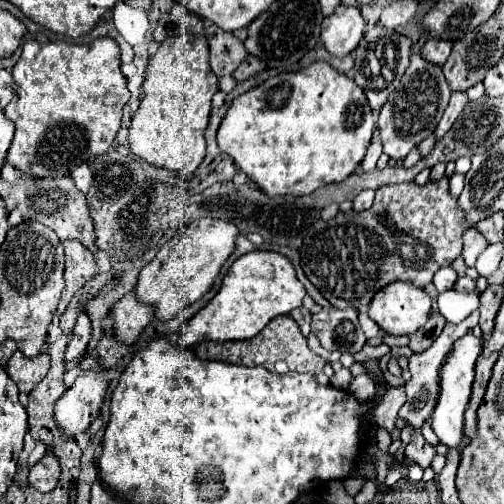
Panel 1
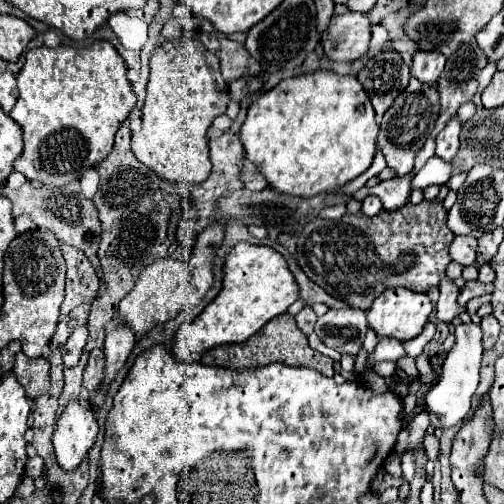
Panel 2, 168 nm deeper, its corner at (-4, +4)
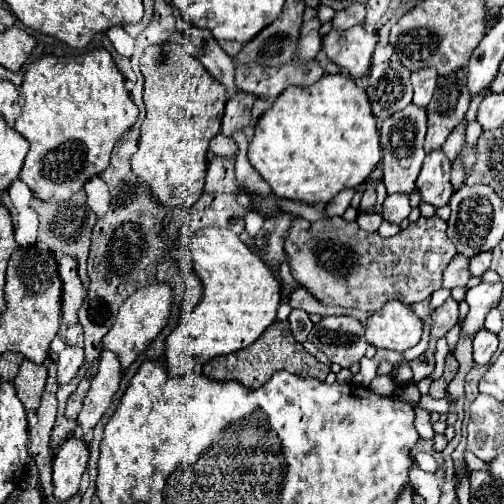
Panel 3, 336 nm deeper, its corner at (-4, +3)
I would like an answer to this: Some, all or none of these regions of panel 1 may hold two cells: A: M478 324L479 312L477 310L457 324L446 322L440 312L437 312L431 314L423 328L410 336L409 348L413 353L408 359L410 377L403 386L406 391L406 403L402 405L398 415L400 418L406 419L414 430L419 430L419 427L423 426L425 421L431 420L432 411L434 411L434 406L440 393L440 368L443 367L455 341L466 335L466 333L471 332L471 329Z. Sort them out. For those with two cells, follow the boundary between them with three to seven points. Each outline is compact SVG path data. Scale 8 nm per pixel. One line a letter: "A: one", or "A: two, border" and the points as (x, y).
A: two, border (446, 322), (429, 347), (413, 354)

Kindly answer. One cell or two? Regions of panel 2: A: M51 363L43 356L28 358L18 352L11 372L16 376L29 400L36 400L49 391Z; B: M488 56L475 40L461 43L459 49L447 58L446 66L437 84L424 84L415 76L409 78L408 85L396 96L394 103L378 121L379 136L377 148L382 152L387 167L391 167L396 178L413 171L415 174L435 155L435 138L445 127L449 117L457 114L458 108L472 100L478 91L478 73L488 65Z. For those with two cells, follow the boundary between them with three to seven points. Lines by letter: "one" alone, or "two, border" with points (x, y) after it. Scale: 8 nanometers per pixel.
A: one
B: two, border (437, 84), (440, 104), (439, 115), (435, 121), (432, 133), (414, 157), (413, 170)

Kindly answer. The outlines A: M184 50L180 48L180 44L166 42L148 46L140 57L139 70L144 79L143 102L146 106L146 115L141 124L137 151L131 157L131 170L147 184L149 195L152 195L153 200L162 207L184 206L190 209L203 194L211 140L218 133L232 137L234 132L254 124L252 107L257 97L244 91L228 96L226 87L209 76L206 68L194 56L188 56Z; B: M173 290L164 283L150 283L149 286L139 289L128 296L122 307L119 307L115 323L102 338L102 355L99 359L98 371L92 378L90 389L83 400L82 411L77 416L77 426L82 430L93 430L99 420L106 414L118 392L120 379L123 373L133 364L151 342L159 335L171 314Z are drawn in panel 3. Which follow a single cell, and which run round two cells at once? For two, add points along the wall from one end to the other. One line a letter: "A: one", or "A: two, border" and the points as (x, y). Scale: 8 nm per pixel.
A: two, border (228, 96), (220, 122), (221, 132)
B: two, border (103, 350), (107, 349), (116, 356), (122, 373)

